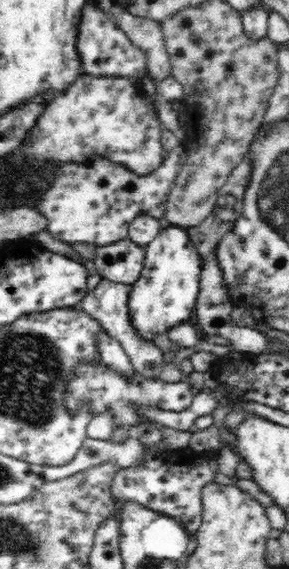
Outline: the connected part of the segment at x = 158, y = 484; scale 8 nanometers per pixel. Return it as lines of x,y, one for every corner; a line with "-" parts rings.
217,452
173,454
165,458
147,459
140,465
121,469
112,480
110,491
118,503
130,500
151,510
175,518
195,535
202,521
201,488
214,482
217,468

